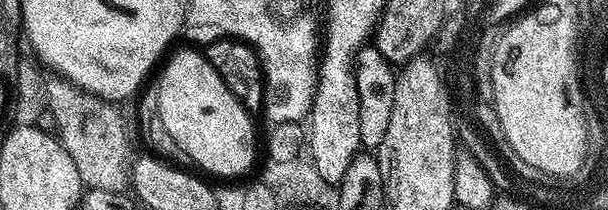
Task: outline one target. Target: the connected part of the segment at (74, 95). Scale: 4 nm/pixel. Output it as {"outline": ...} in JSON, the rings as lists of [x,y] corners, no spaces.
{"outline":[[[54,77],[44,83],[47,107],[55,117],[59,144],[71,156],[82,185],[91,190],[125,190],[131,180],[133,148],[125,137],[120,109],[69,79]]]}

